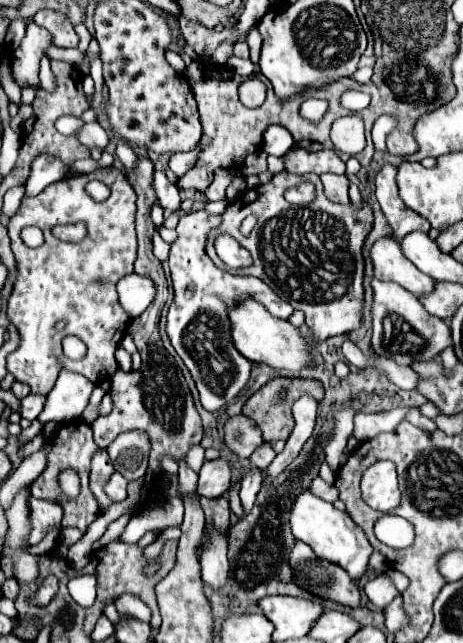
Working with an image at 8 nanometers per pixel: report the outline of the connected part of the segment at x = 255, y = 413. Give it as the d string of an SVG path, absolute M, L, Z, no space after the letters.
M278 377L278 379L268 381L264 387L260 387L260 389L246 401L242 413L244 413L246 417L252 417L252 419L258 423L258 427L262 429L264 441L276 441L276 439L286 441L286 439L290 437L292 425L294 425L292 413L290 413L292 403L294 403L298 397L306 395L306 393L320 401L320 399L324 397L324 387L322 387L320 381L314 381L314 379L284 379L284 377Z

